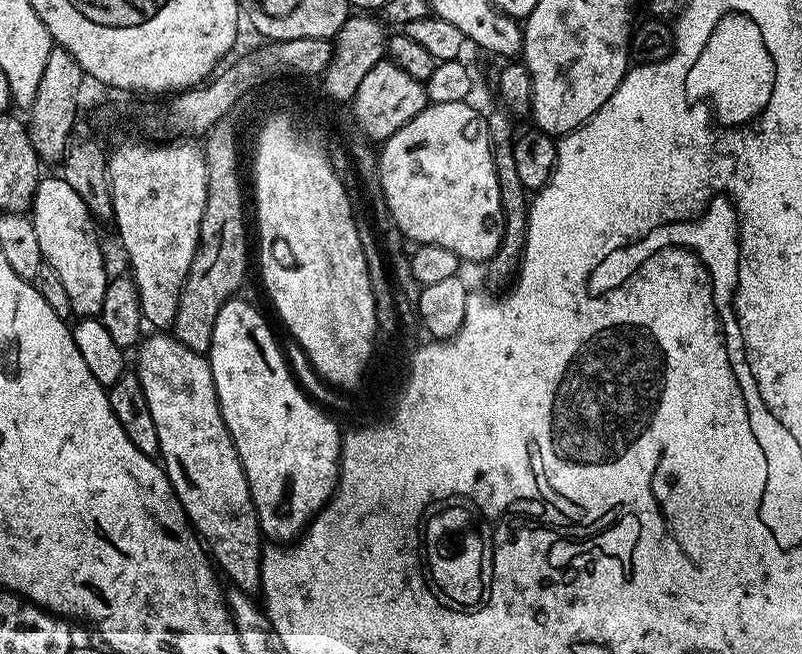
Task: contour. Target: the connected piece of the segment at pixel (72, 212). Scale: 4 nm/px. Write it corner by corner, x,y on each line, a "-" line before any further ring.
45,175
34,194
30,219
35,237
38,238
43,263
49,264
62,281
62,287
70,298
72,316
99,317
102,298
106,298
110,271
104,265
104,252
100,249
100,236
96,233
97,221
86,202
59,175

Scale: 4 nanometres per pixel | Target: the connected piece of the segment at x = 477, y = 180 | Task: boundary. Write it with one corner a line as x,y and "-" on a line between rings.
442,102
441,104
429,103
427,108
423,108
406,126
402,126
395,132
389,140
383,141
378,152
378,185
384,191
384,204
388,207
388,212
392,215
394,223
400,227
400,232
410,239
416,240
417,245
433,244
442,246
446,250
452,250
461,261
481,260
487,262
498,250
500,239
503,238
504,216
499,200
498,174
495,173
494,158
492,157
492,139
488,137
488,121
476,108
471,108
468,102

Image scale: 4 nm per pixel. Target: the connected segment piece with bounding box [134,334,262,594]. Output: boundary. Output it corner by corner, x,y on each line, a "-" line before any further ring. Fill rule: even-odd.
152,334
156,336
145,335
141,339
138,347
135,349
136,365
134,371
136,377
142,382
142,390
146,394
146,406
150,406
150,418
154,418
154,430
158,430
158,446
160,447
159,459
162,461
162,467
168,481
172,484
172,489
176,491
178,502
184,507
184,513
188,515
188,523
192,525
197,536
206,545
207,551
210,553
211,559
214,561
215,567
221,573
224,572
229,576
231,583
235,587
249,594
259,593
260,590
260,557
262,555
262,533
260,531
260,519
256,516
256,504
252,501
250,494
250,486
248,479
244,473
242,462
238,458
238,450
232,441
230,430
226,426
226,422
222,418
222,410
218,402
218,394
214,386
214,374
208,365
208,357
203,352
195,352
190,350
182,342
178,342
175,336
171,334

